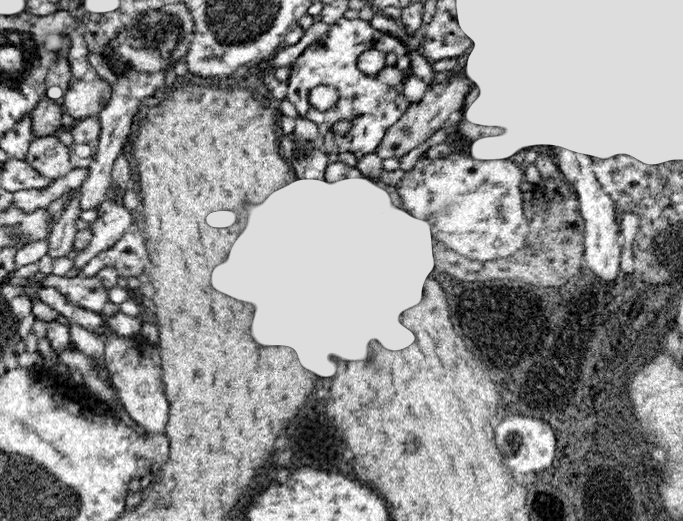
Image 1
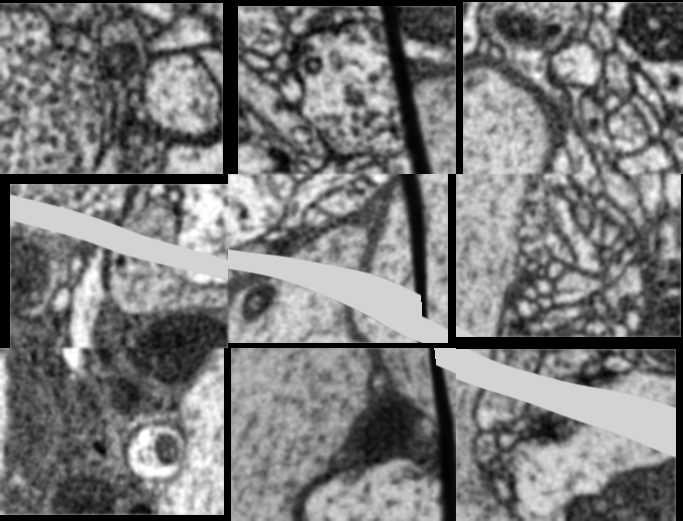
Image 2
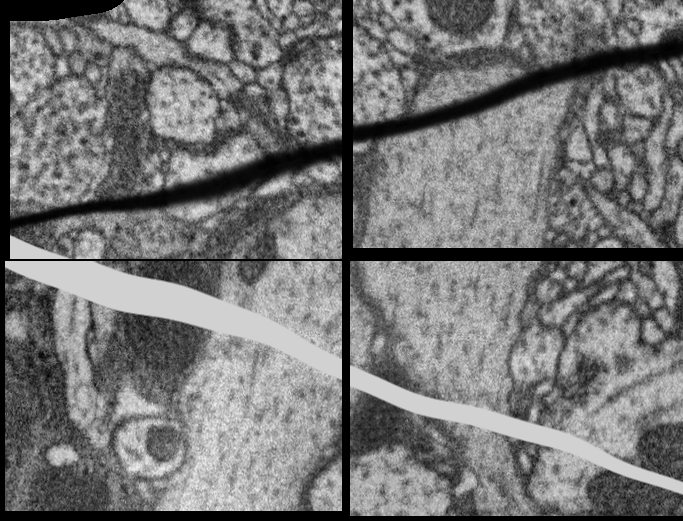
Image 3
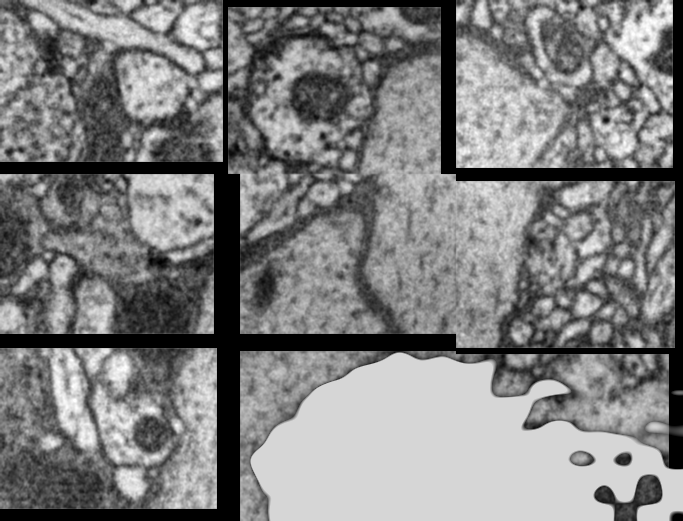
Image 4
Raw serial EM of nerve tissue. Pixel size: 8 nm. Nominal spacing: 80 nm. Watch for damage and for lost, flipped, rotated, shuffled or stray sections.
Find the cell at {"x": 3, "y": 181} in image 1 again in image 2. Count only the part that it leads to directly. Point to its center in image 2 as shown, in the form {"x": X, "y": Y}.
{"x": 655, "y": 158}

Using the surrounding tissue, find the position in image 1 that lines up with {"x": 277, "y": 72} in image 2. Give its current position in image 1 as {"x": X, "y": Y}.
{"x": 430, "y": 74}

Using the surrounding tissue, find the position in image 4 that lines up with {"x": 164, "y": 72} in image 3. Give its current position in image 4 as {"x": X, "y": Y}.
{"x": 142, "y": 62}

